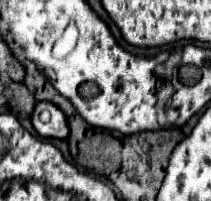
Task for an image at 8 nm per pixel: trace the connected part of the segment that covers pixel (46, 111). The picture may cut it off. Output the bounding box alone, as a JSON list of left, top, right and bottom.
[32,101,70,139]

